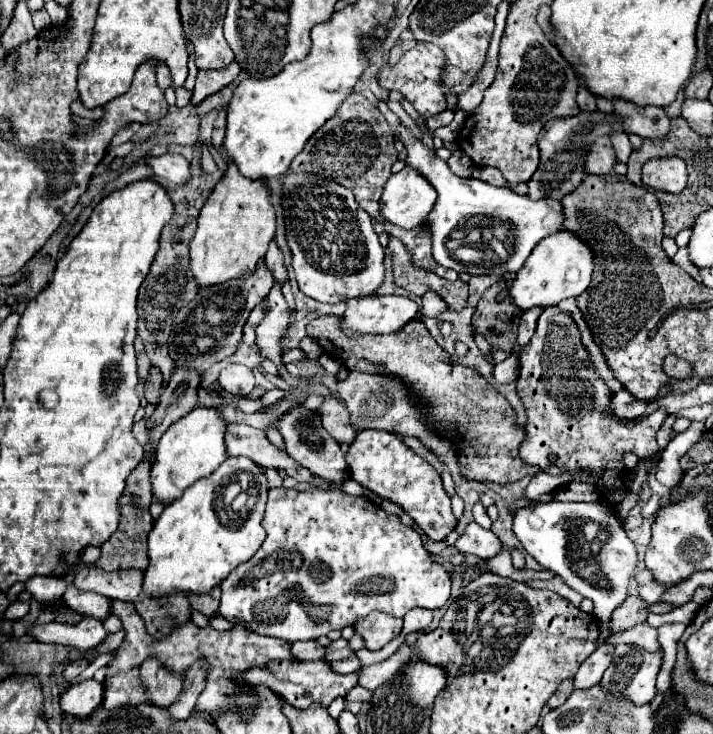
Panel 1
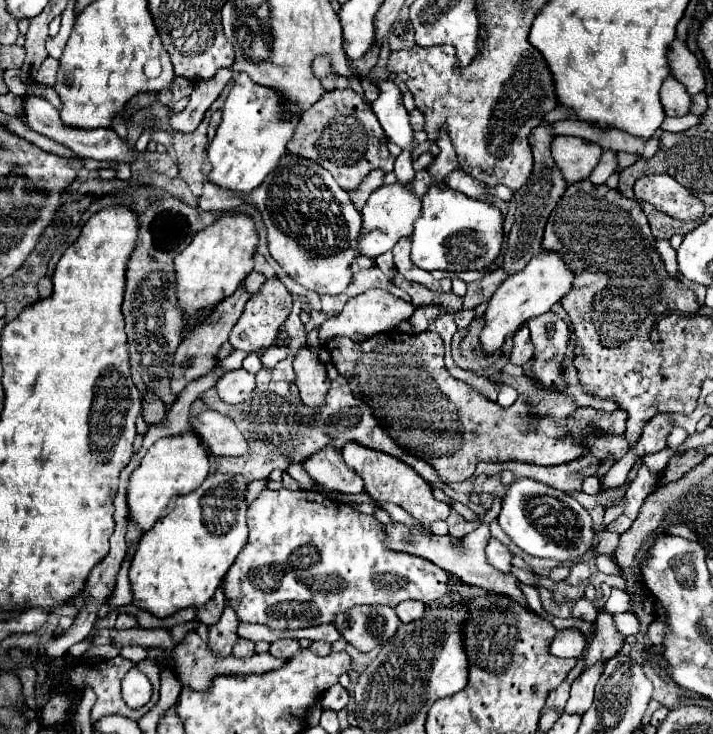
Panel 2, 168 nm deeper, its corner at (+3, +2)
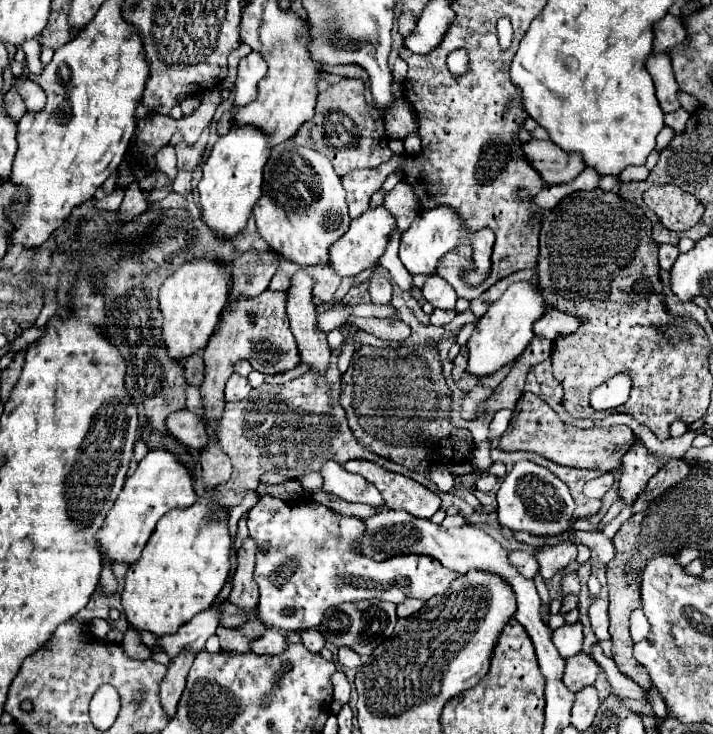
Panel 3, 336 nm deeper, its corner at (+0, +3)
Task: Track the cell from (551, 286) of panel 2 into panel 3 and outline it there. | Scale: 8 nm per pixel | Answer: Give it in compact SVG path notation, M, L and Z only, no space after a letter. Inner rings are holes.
M519 280L509 286L509 290L503 292L503 296L493 302L493 306L487 308L487 312L479 318L467 348L469 348L469 364L467 372L475 376L489 376L503 368L505 364L511 364L521 350L531 342L533 338L533 322L545 314L545 296L541 294L541 288L537 286L537 280Z

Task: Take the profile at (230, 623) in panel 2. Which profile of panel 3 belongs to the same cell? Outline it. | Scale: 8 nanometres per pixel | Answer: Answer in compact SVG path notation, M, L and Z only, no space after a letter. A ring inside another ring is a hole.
M247 538L247 542L241 546L237 554L239 566L229 596L229 602L247 614L257 608L257 584L253 582L253 554L255 554L255 544L251 542L251 538Z

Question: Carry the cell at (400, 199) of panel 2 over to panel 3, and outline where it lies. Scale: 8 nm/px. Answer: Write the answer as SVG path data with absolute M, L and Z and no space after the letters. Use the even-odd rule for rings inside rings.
M377 206L377 208L369 208L365 210L359 218L355 218L349 226L349 230L345 232L345 236L341 236L331 248L329 248L329 256L331 262L329 266L339 272L341 276L355 276L361 270L373 268L379 258L385 254L385 248L393 236L393 232L397 230L397 220L395 216L385 208L385 206Z

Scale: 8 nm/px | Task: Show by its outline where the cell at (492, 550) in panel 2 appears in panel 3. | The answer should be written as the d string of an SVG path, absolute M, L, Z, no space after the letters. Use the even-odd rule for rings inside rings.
M521 550L509 552L509 562L511 562L511 564L519 570L519 574L523 574L525 578L533 578L533 576L539 572L537 560L533 558L533 554L527 554L527 552L521 552Z

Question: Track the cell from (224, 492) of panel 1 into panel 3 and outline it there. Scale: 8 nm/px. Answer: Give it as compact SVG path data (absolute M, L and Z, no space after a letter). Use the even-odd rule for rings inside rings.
M213 494L197 498L193 506L169 510L157 522L141 558L127 570L121 602L129 624L157 636L173 634L181 624L209 608L231 570L231 544L229 508L219 504Z

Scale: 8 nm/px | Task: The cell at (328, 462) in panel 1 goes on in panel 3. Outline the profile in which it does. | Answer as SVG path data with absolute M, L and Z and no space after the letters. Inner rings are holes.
M335 460L323 462L321 476L323 476L323 486L321 488L327 494L339 496L345 502L363 502L363 504L377 506L377 508L381 508L385 504L381 494L373 488L371 482L365 482L365 478L347 472Z

